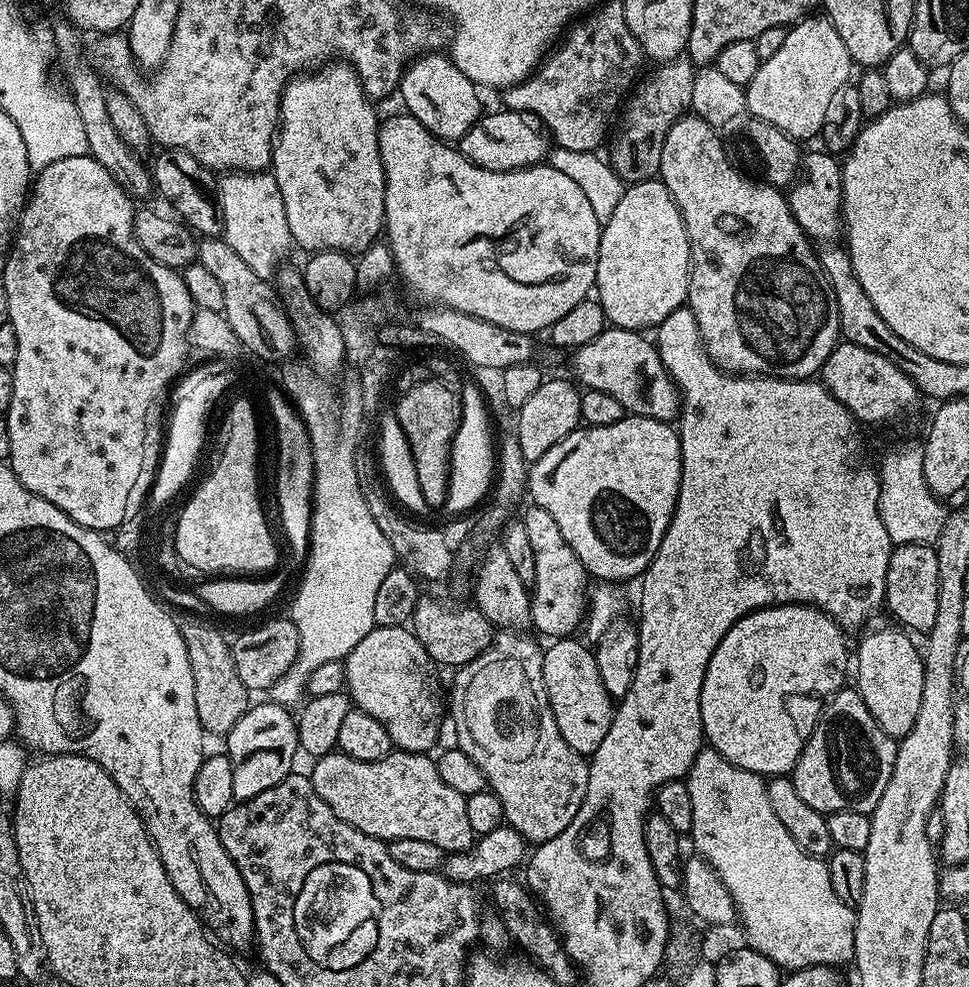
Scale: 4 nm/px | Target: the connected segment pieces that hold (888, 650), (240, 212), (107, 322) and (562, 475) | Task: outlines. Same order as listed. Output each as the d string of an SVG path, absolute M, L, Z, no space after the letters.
M869 627L869 632L861 638L860 645L857 648L855 645L854 687L866 702L866 710L874 714L874 722L882 726L885 734L902 738L914 726L914 718L918 718L918 706L922 706L924 657L907 631L891 627Z
M229 171L227 174L221 175L216 185L216 199L220 201L222 222L224 223L222 239L228 243L230 250L238 253L238 258L242 258L242 262L246 262L246 266L250 266L250 270L254 270L254 274L258 274L258 278L271 281L281 267L280 259L287 254L288 248L293 247L290 226L286 222L286 206L282 206L282 190L278 190L278 182L272 176L271 171Z
M62 158L62 162L50 162L50 166L39 169L30 184L24 211L20 213L20 223L8 250L8 258L3 261L6 299L10 301L8 323L14 326L18 334L18 358L12 363L14 374L14 398L6 413L10 430L10 467L13 474L34 494L46 498L62 514L66 514L78 526L95 532L119 529L128 516L128 503L132 500L132 491L144 472L144 455L148 452L148 431L156 424L156 415L164 408L164 399L170 396L170 389L177 383L178 377L185 371L184 363L190 353L188 329L192 326L194 305L190 290L186 290L183 275L170 266L162 266L138 242L134 234L136 208L133 197L127 196L118 186L118 182L93 158Z
M624 415L618 422L610 422L610 426L594 426L589 428L581 426L575 428L558 446L550 446L542 458L531 461L528 470L527 495L532 495L531 503L535 507L547 510L554 518L554 523L561 528L562 538L570 542L570 550L578 554L582 566L588 571L589 577L600 582L625 582L631 576L639 577L650 566L655 558L658 546L666 534L666 530L672 521L672 515L676 513L676 499L680 493L680 471L682 470L682 458L680 457L680 433L671 423L655 420L649 416Z

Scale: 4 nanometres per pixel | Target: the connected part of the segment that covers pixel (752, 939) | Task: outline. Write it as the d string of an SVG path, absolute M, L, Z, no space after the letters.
M710 746L701 748L688 771L686 783L690 790L690 802L694 805L694 826L690 839L695 855L701 856L722 878L736 904L739 927L744 927L747 947L765 956L773 965L794 970L810 964L827 964L828 956L852 956L852 930L854 912L844 905L842 898L834 894L830 886L827 863L819 856L806 854L790 838L790 830L778 822L772 803L768 800L765 777L750 770L734 766L722 754Z

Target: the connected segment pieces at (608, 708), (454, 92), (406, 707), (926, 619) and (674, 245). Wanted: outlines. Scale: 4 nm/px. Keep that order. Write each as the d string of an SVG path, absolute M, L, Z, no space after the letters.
M560 638L549 644L552 645L544 648L542 678L546 682L550 710L554 710L554 722L558 722L562 738L566 738L566 746L585 758L591 757L610 730L614 701L606 694L606 686L602 686L596 653L587 643L579 644L576 638Z
M425 54L416 57L404 70L400 80L398 97L404 103L403 111L418 118L430 134L445 142L459 142L462 134L474 126L482 115L480 109L481 89L447 55Z
M407 627L402 628L372 628L370 634L366 634L366 638L362 638L362 642L358 642L358 646L354 646L354 650L350 650L350 654L343 661L344 665L344 682L346 691L355 707L360 708L366 714L373 715L378 718L378 722L382 722L382 726L386 726L386 734L390 734L393 745L402 752L423 752L431 753L432 747L436 744L436 739L440 736L440 680L436 677L438 665L432 661L430 654L426 654L426 646L422 646L422 642L418 642L418 638Z
M897 544L893 547L890 566L886 570L884 602L887 611L892 611L897 620L893 621L913 633L926 634L930 626L934 626L938 610L938 554L933 545Z
M653 178L651 180L639 180L636 184L628 184L624 189L622 198L618 198L618 207L614 210L614 214L610 214L608 220L603 221L600 230L600 249L598 250L598 270L596 271L596 283L594 285L595 295L600 301L602 310L604 311L604 319L611 327L625 328L631 332L643 333L644 328L655 330L659 328L660 323L666 318L670 318L670 314L674 314L674 310L685 307L688 299L688 274L690 271L690 261L692 259L692 251L690 250L690 242L686 234L686 226L682 222L682 214L678 210L678 206L674 202L674 198L670 194L670 190L666 190L663 180Z

